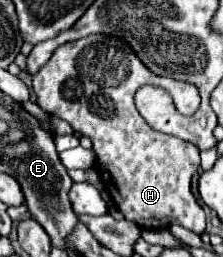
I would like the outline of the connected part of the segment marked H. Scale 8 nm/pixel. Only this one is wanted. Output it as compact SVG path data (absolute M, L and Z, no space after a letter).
M89 35L85 39L65 43L55 51L55 55L47 61L47 65L33 75L33 91L37 95L39 107L45 109L49 115L69 121L75 131L91 139L93 151L97 155L95 167L99 171L99 177L113 199L115 207L123 213L127 221L135 221L143 229L167 229L169 225L177 223L201 235L207 225L205 211L191 193L191 179L199 169L199 149L189 141L159 133L151 129L147 121L143 121L133 103L133 95L141 85L159 85L167 89L173 97L177 111L183 115L193 115L199 109L201 97L199 91L195 91L195 85L151 73L145 65L141 65L131 47L127 47L127 43L119 41L117 37Z

